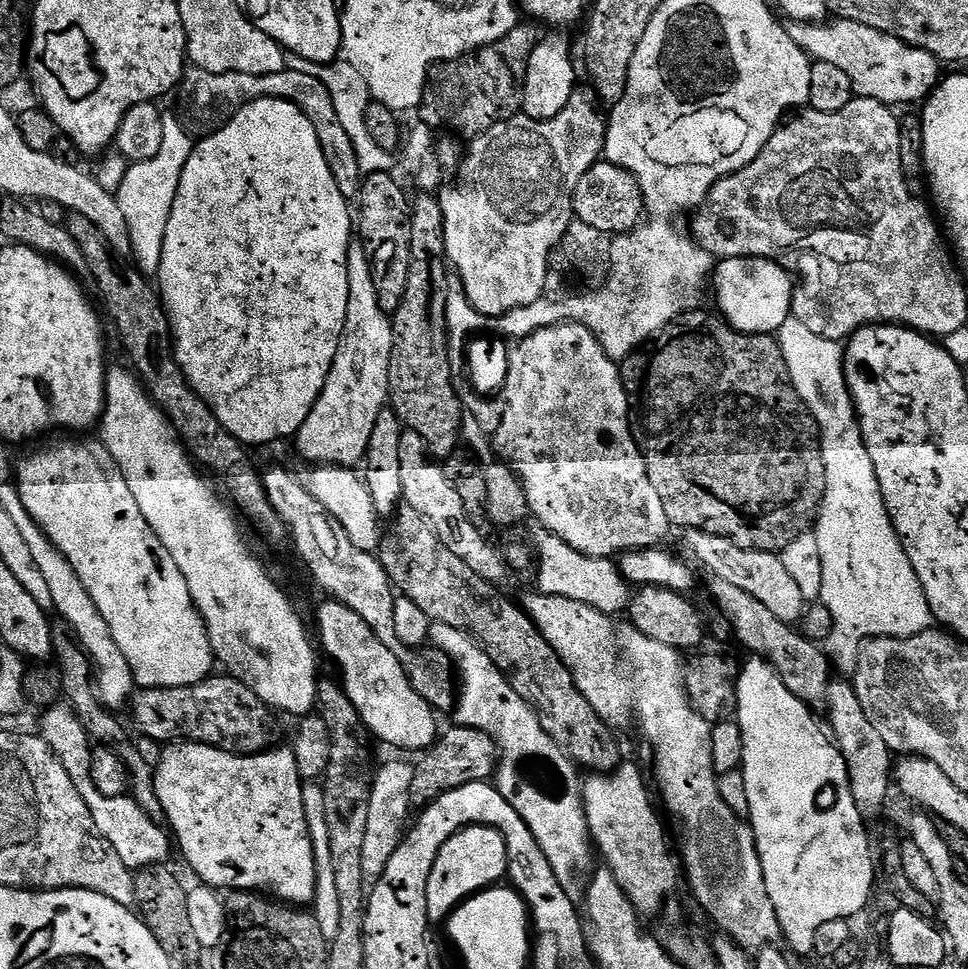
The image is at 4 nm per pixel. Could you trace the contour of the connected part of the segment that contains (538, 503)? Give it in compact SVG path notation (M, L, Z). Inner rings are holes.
M555 322L548 327L540 328L532 332L524 339L517 339L509 354L509 376L505 380L502 389L504 395L500 424L494 431L494 452L503 463L511 464L512 469L518 474L522 486L526 490L526 502L528 511L541 524L545 533L557 536L562 542L566 542L574 550L578 550L587 556L601 558L616 558L621 554L652 550L668 536L670 525L666 518L666 510L662 506L662 498L658 498L653 484L650 483L650 474L646 470L644 456L632 436L632 427L628 421L628 395L624 389L624 383L620 377L617 361L612 360L606 350L581 324L567 322Z

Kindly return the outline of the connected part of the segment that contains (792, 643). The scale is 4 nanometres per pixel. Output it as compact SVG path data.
M713 579L712 596L716 599L716 604L720 607L722 615L728 619L728 624L732 627L732 632L736 635L736 640L745 648L752 652L753 657L767 660L772 669L782 678L784 685L804 704L813 710L823 709L828 703L828 686L830 675L830 660L823 651L820 652L791 624L782 622L782 618L774 618L771 610L766 610L758 598L746 594L746 590L738 590L725 580Z

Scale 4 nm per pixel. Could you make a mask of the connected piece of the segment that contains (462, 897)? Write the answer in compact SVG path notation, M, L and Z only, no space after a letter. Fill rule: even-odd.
M485 824L461 828L440 846L438 858L430 870L430 882L426 886L429 921L447 921L469 897L499 885L505 879L507 870L508 851L498 829L488 828Z

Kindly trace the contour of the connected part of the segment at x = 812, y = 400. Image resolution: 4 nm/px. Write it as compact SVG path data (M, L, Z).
M790 318L780 327L778 339L782 354L786 358L786 366L790 370L792 384L798 390L801 398L804 399L804 405L812 411L812 416L816 419L817 426L820 427L820 449L823 454L824 465L826 466L826 490L824 491L824 501L820 507L820 514L814 521L814 533L816 532L814 546L822 558L822 594L820 595L819 603L821 605L824 604L829 618L832 619L832 633L828 636L828 648L826 647L827 655L835 667L837 664L845 672L844 674L851 674L856 670L856 659L860 657L860 649L865 642L879 636L917 636L919 632L927 632L934 624L932 611L926 602L926 594L922 590L922 582L918 582L918 574L914 574L914 566L906 554L904 544L894 530L892 519L888 517L888 511L882 498L882 490L878 486L878 474L874 470L874 462L870 462L870 454L866 450L866 442L862 438L860 419L856 417L856 407L852 405L852 395L848 393L848 383L844 377L844 348L837 341L830 338L822 338L822 334L813 334L809 327L802 326L802 322L798 322L794 318Z

